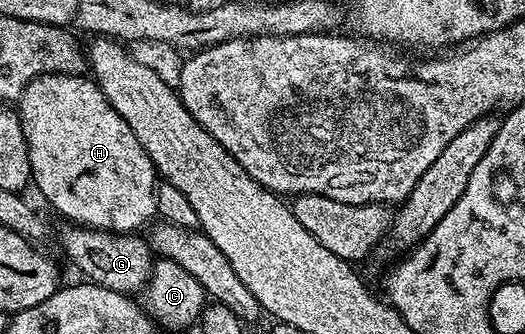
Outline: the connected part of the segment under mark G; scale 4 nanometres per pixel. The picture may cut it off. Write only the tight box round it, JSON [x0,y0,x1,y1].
[61,224,155,296]

